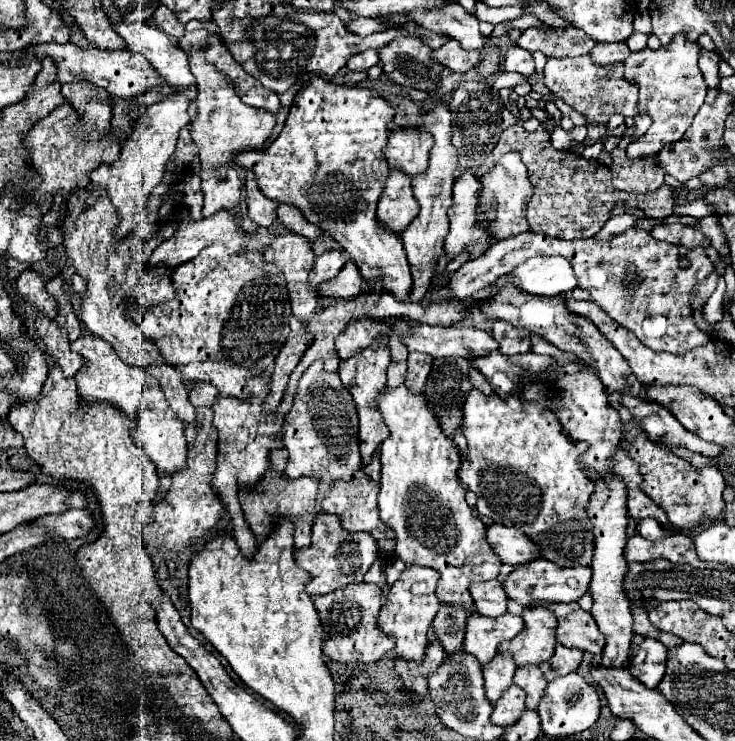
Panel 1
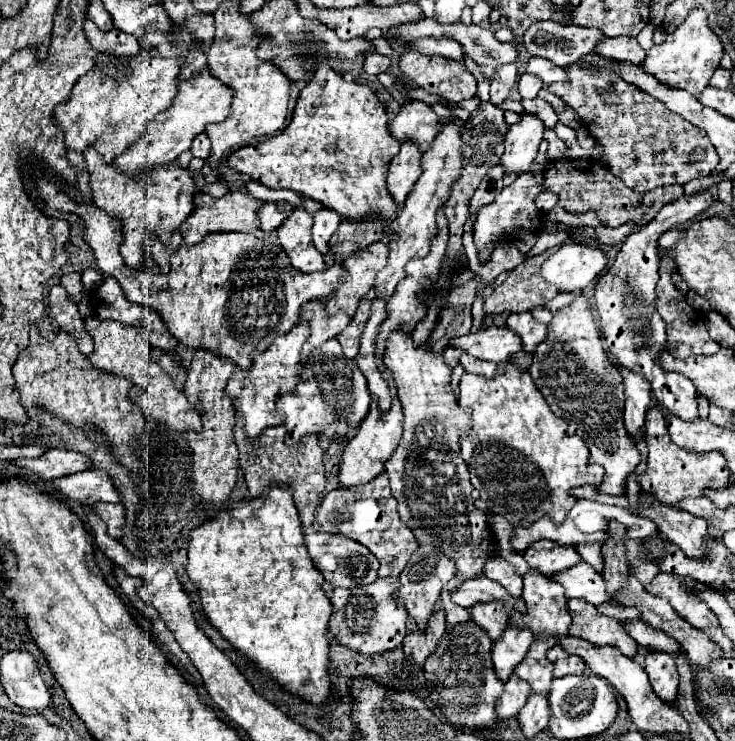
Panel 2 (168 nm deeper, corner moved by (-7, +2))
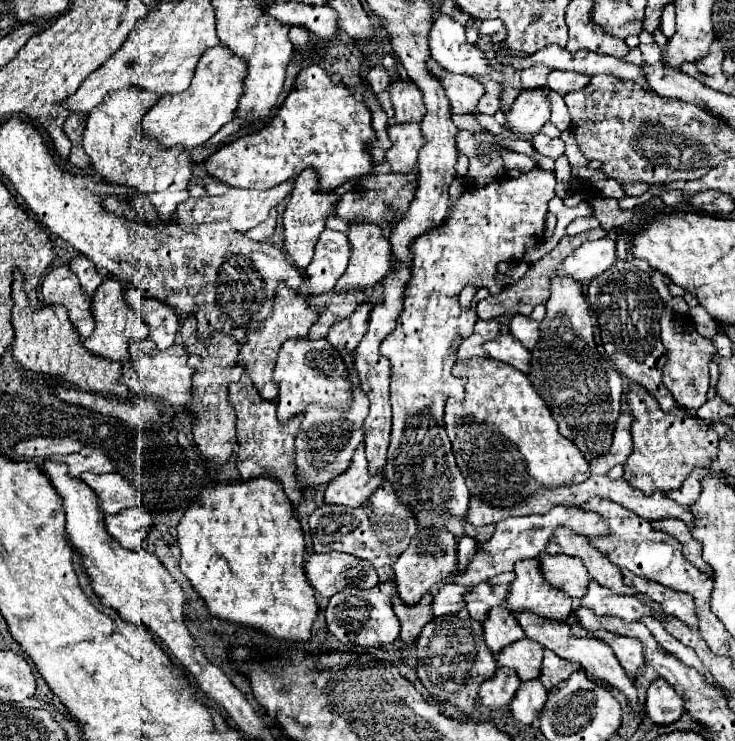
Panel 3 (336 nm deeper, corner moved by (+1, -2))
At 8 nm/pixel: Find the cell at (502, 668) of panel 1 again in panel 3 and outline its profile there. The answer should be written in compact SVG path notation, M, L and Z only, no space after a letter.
M505 607L489 609L483 621L483 629L485 629L485 643L493 651L493 655L497 655L503 647L511 645L513 641L519 641L525 637L515 617Z

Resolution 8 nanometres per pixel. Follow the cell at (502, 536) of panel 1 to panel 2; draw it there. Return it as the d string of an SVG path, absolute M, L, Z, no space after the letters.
M535 541L529 549L525 549L523 557L529 569L535 569L547 577L581 563L575 547L557 545L555 541Z

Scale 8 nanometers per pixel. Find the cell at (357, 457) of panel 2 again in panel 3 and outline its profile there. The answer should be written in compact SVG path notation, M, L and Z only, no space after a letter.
M359 445L351 467L339 475L333 483L325 489L325 503L331 505L345 505L345 507L361 507L369 501L371 493L381 485L381 477L369 475L367 459L365 459L365 445Z

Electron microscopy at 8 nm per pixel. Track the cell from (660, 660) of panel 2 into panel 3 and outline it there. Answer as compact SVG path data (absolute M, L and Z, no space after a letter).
M657 679L651 683L647 689L647 703L645 703L645 715L655 723L655 725L671 725L679 721L683 715L683 701L675 693L675 689L663 681Z

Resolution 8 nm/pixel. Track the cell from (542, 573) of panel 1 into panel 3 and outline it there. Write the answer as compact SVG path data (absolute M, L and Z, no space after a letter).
M597 581L589 583L587 595L581 599L581 605L591 607L597 615L613 615L629 623L639 621L645 615L653 619L661 619L661 615L653 613L653 609L649 609L649 605L637 595L613 593L611 589L603 589L601 585L597 585Z

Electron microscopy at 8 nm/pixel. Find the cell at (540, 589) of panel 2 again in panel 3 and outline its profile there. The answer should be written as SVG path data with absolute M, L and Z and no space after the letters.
M537 557L517 561L515 575L517 577L509 585L509 597L505 601L511 611L531 609L533 613L553 621L567 621L573 611L573 599L541 577Z

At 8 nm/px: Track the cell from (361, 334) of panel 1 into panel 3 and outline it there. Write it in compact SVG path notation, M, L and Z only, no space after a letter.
M361 303L349 317L345 317L343 321L331 327L327 339L331 341L335 349L341 349L341 347L349 351L357 349L361 337L365 335L367 323L369 323L369 309L373 309L371 303Z

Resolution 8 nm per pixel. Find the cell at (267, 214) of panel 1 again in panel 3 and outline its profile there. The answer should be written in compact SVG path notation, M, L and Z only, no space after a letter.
M273 209L263 223L259 223L257 227L253 227L253 229L251 229L249 233L245 233L245 235L249 235L251 239L257 239L257 241L263 241L263 239L269 239L269 237L273 235L275 227L277 227L277 209Z

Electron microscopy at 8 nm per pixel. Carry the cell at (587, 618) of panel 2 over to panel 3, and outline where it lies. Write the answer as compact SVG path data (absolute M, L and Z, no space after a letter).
M569 619L569 623L573 625L573 633L583 635L583 637L597 637L601 641L605 641L617 655L621 667L627 671L627 675L635 675L643 665L645 665L645 657L643 657L643 645L637 639L629 639L629 637L621 637L609 631L585 631L575 619Z

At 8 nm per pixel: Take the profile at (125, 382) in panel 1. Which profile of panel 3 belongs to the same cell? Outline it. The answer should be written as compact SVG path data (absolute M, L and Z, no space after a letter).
M105 279L93 297L93 319L95 319L95 331L83 341L85 347L95 353L95 355L103 355L109 357L113 361L119 363L129 363L129 341L141 341L147 337L147 325L145 319L141 317L141 313L137 313L135 309L131 309L125 303L125 287L121 281L117 279Z

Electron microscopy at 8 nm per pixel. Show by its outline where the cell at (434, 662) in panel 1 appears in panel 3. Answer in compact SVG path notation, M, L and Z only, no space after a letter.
M425 593L425 597L417 605L405 605L397 595L393 595L393 609L401 621L401 639L405 643L413 643L419 637L421 629L433 619L431 601L433 595Z

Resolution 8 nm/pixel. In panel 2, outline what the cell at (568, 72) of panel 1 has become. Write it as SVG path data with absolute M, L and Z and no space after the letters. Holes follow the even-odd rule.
M589 53L581 61L575 61L573 65L565 67L565 71L569 73L569 81L551 83L547 89L575 109L575 113L583 119L583 127L591 133L591 137L595 137L595 141L599 141L605 147L603 163L629 189L645 193L663 185L685 185L691 179L707 177L715 169L715 165L719 163L717 151L709 137L701 133L701 129L697 129L683 117L677 117L677 113L669 113L669 109L661 101L649 97L649 93L645 93L643 89L637 89L637 85L629 85L625 79L617 77L617 73L613 73L611 59L601 57L597 53ZM581 61L589 61L589 69L581 69Z

